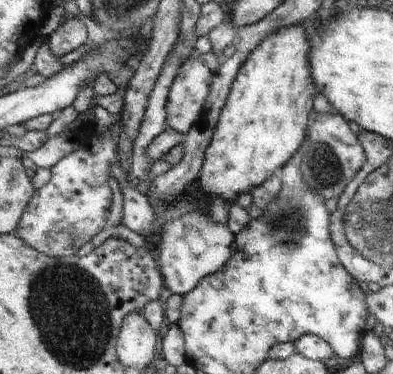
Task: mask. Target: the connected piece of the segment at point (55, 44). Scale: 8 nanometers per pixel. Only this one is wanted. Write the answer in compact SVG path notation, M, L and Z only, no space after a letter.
M79 17L61 22L59 27L47 38L55 55L67 55L73 53L75 49L83 47L90 42L87 35L87 27L79 20Z

